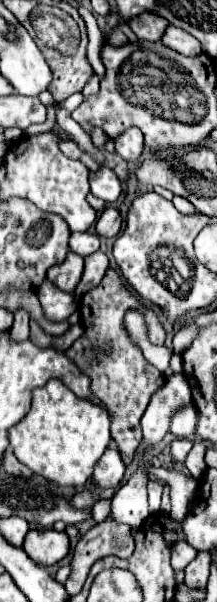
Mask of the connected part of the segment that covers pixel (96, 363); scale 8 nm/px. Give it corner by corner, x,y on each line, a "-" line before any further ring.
108,269
104,275
104,281
90,289
80,299
80,315
84,325
84,335
74,341
74,345
66,351
66,355
92,379
92,393
108,405
108,409
114,413
112,419
112,439
116,441
124,463
130,465
134,453
138,451
142,443
142,429
140,429
140,417
146,411
146,405
150,403
150,397
156,389
164,385
164,375
150,365
140,349
136,349
124,327
122,317
128,309
136,309
146,317
146,325
150,327
150,341
154,345
164,345
166,331
158,319
158,315
146,307
140,305
138,297
128,291
128,287
122,283
120,275
114,269

